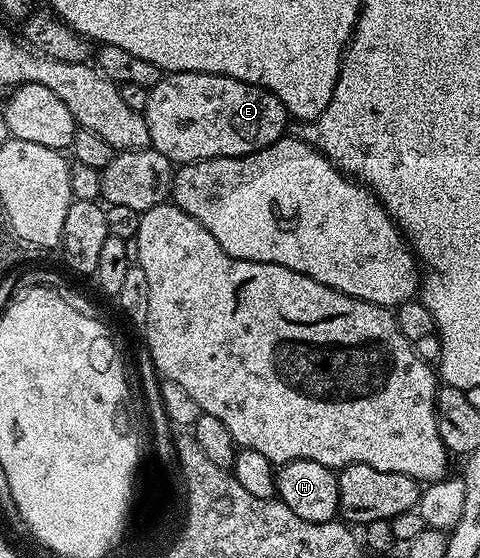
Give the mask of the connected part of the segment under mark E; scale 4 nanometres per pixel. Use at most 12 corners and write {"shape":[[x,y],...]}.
{"shape":[[217,73],[148,90],[151,148],[177,166],[285,136],[270,91]]}

